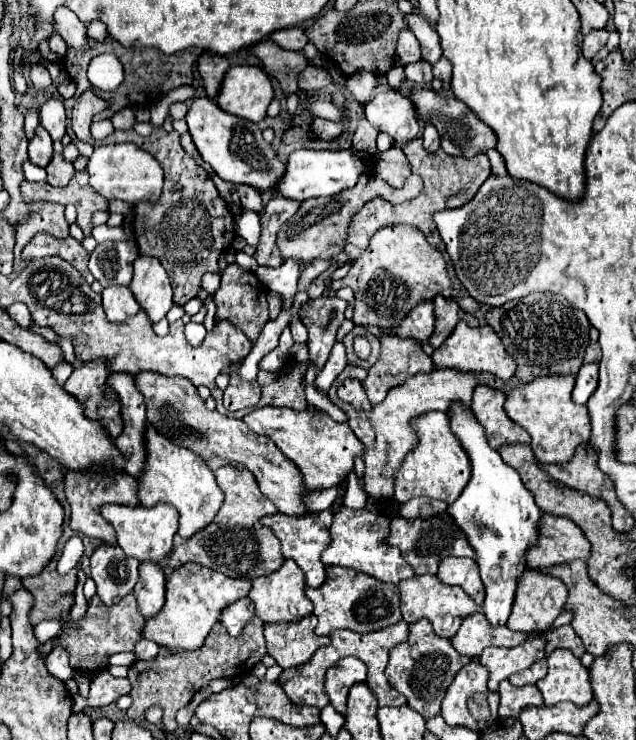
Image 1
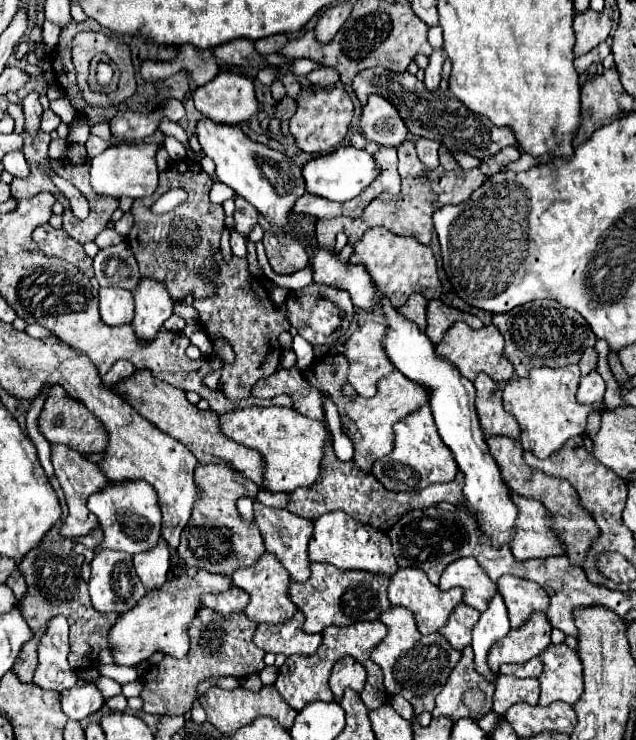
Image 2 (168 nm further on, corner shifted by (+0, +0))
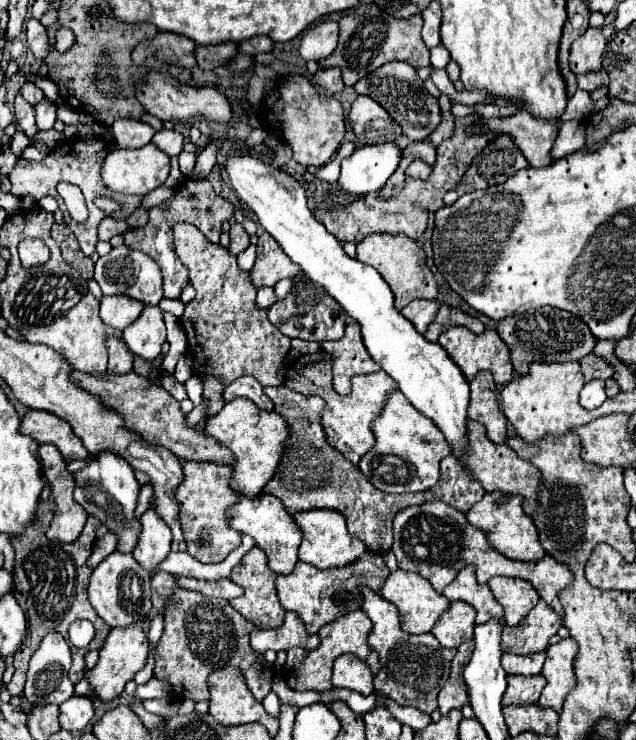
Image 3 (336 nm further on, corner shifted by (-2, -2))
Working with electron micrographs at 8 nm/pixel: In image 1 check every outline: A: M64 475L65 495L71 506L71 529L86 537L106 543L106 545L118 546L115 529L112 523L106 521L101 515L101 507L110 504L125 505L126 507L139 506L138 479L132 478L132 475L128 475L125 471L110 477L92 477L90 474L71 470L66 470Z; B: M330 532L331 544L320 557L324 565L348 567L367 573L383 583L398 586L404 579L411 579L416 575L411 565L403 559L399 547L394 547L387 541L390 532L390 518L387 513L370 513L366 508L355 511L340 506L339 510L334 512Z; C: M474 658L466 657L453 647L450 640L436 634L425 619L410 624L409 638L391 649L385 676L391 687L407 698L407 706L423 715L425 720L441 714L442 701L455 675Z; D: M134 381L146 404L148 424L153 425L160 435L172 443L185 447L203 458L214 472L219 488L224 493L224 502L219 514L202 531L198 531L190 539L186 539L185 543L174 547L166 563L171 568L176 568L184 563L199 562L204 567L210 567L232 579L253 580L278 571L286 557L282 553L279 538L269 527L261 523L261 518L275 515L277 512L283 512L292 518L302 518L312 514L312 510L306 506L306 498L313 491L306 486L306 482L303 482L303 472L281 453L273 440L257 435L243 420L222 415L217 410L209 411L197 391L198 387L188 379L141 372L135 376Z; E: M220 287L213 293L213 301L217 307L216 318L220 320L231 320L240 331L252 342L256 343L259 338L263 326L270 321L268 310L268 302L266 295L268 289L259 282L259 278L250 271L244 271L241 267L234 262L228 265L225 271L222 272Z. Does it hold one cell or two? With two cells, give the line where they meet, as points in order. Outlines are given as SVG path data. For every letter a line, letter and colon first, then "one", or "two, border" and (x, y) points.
A: one
B: one
C: one
D: two, border (213, 471), (229, 463), (245, 467), (257, 479), (258, 488), (278, 511)
E: one

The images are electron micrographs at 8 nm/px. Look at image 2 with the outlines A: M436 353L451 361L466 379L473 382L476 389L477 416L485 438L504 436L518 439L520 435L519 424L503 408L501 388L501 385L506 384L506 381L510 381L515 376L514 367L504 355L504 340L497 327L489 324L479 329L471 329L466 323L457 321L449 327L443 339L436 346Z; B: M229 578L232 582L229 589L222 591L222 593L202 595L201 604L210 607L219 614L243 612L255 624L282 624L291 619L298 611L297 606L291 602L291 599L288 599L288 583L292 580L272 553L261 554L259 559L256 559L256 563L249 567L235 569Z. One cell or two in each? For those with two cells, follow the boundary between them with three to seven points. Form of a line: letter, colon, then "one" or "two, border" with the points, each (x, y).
A: two, border (471, 381), (480, 372), (485, 372), (500, 385)
B: two, border (231, 584), (239, 586), (248, 595), (243, 611)

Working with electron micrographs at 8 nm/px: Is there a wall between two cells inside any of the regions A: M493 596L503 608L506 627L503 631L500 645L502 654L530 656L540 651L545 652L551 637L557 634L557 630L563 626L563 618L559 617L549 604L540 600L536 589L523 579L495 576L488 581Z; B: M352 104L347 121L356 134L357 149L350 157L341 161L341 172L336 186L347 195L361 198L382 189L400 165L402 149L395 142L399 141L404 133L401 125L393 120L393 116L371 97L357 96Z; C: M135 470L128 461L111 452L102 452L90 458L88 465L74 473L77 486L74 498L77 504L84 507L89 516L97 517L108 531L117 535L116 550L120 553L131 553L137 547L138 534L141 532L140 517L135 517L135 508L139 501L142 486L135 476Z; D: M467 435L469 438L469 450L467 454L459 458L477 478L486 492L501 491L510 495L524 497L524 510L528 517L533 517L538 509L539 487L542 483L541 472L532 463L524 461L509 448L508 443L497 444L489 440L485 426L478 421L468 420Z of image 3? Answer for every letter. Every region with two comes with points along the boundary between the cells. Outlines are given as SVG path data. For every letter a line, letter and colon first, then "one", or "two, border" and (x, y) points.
A: two, border (539, 599), (517, 624), (506, 626)
B: two, border (394, 142), (375, 143), (357, 145)
C: one
D: one

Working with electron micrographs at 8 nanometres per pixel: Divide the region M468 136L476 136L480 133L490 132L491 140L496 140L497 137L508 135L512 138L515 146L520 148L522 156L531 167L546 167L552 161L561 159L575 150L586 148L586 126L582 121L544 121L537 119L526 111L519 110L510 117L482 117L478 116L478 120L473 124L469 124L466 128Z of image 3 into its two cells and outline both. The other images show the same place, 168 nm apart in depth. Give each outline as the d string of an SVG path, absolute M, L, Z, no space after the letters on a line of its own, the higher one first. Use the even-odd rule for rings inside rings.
M519 110L510 117L482 117L478 116L478 120L473 124L469 124L466 128L468 136L476 136L480 133L490 132L491 140L496 140L497 137L508 135L512 138L515 146L520 148L522 156L531 167L546 167L552 163L550 154L553 148L554 141L559 133L560 122L558 121L544 121L544 119L537 119L526 111Z
M582 121L560 122L559 133L550 151L552 161L561 159L575 150L586 148L586 126Z

